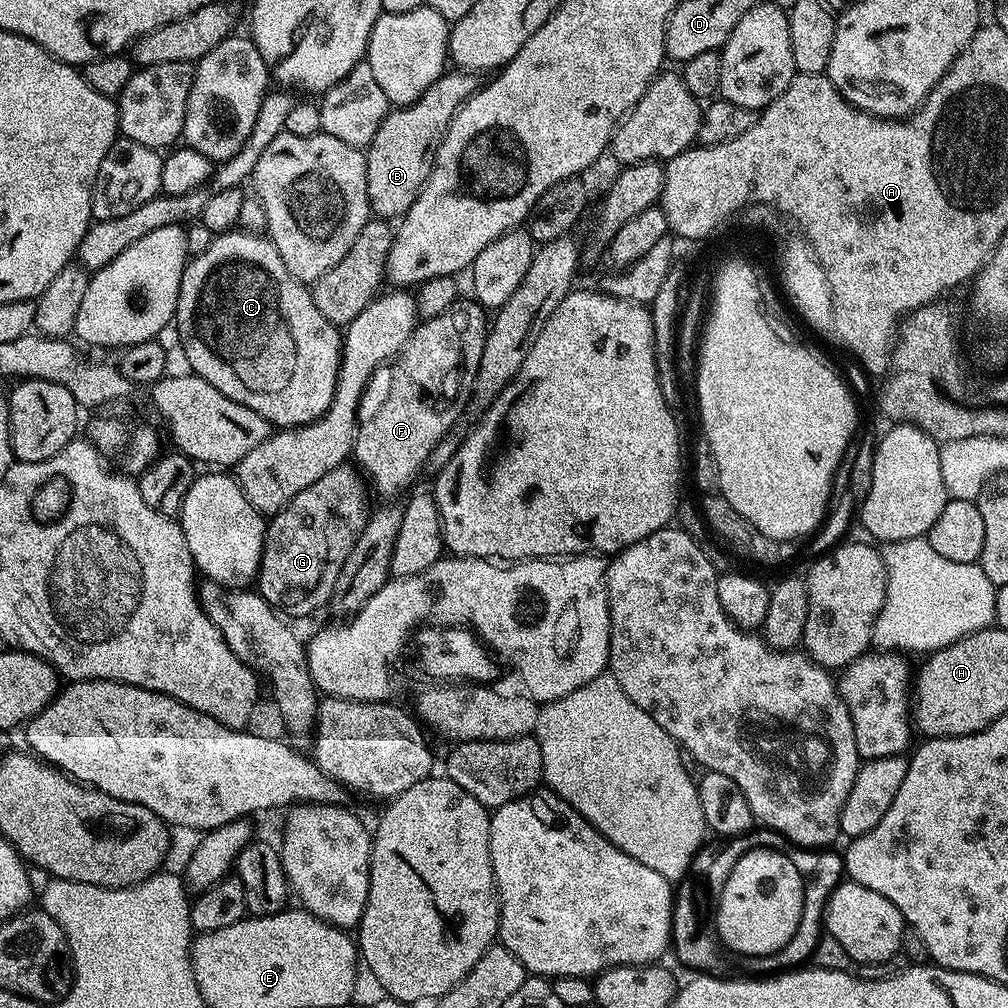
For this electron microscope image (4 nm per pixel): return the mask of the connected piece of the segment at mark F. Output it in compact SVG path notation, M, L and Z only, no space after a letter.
M457 299L450 310L442 310L438 318L417 323L412 336L391 365L392 381L388 384L388 397L365 424L363 421L357 427L354 460L356 456L355 463L373 493L376 491L380 496L407 493L416 475L425 471L434 446L438 446L441 438L453 431L456 412L452 408L432 408L436 404L436 395L459 364L464 367L465 385L471 386L475 382L490 327L486 309L475 299L464 299Z

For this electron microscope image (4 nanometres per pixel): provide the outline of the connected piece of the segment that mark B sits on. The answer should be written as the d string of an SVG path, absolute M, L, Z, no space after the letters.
M446 70L430 85L426 94L422 94L422 98L418 98L413 104L393 107L382 122L382 126L378 126L378 134L374 134L371 144L366 149L366 186L369 209L379 219L395 221L397 218L403 218L410 210L410 206L414 206L418 194L424 188L424 183L428 181L428 175L434 166L434 158L438 154L438 146L450 122L459 108L478 90L476 80L478 76L475 72Z

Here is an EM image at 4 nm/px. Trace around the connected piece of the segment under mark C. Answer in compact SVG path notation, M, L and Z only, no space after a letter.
M233 230L231 232L221 232L213 235L212 241L206 250L193 255L184 266L182 282L180 283L180 293L176 303L176 315L174 317L174 329L180 335L180 344L184 347L184 356L188 359L188 364L195 375L200 376L214 390L222 390L226 398L238 402L242 406L250 406L262 418L266 418L269 425L277 429L299 428L302 424L314 422L319 416L324 416L328 412L330 402L336 397L336 384L338 383L338 370L340 369L340 350L342 347L342 332L339 327L331 324L315 305L309 285L303 280L294 278L290 270L286 270L286 262L282 262L282 254L272 245L271 239L267 235L246 232L243 230Z

